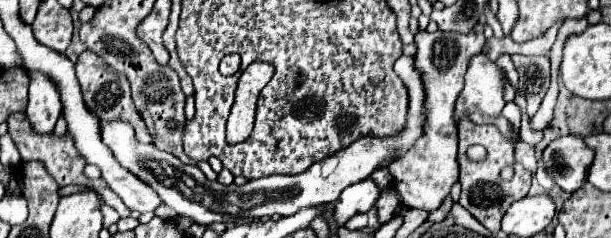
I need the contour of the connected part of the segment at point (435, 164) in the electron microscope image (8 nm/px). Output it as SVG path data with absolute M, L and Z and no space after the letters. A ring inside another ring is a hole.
M475 24L473 32L419 32L415 36L417 54L415 66L425 80L425 106L427 120L423 126L423 136L409 148L405 156L391 164L391 176L395 180L395 190L401 196L401 204L407 208L435 210L441 206L449 194L453 180L459 176L457 166L457 126L453 124L453 106L463 88L463 74L471 56L479 54L485 44L483 24Z

